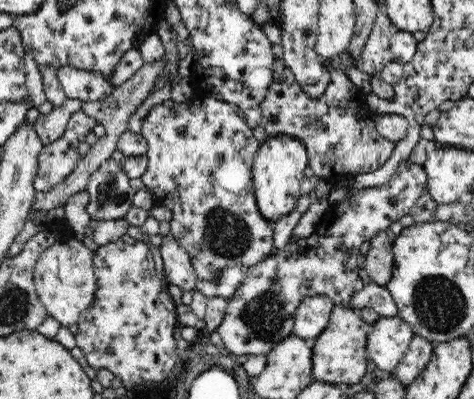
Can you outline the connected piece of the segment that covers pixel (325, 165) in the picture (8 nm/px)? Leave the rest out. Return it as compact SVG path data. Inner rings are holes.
M345 50L331 63L330 85L320 98L311 99L291 72L279 60L275 61L271 86L262 103L260 125L269 136L287 136L299 140L308 157L308 166L319 177L331 180L337 173L361 174L379 169L395 147L395 142L379 135L373 119L377 116L365 104L365 94L344 73L346 66L354 66Z

